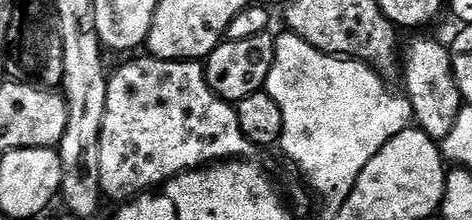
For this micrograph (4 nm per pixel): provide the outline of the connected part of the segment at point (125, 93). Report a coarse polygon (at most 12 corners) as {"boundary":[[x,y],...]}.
{"boundary":[[199,61],[108,78],[101,191],[115,203],[254,146]]}

